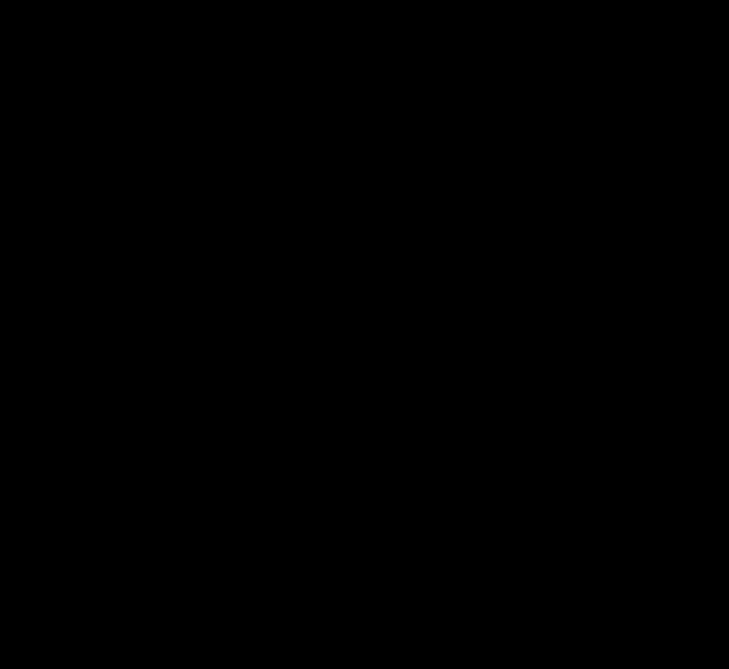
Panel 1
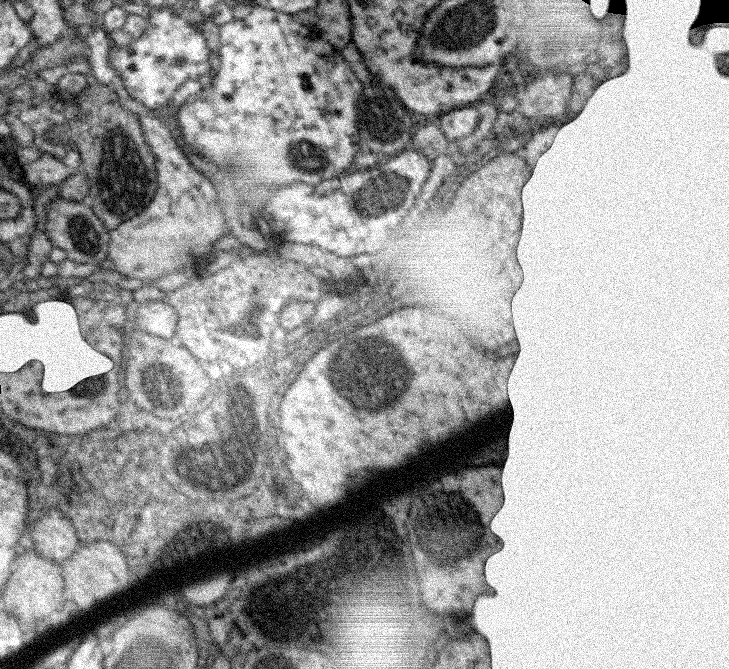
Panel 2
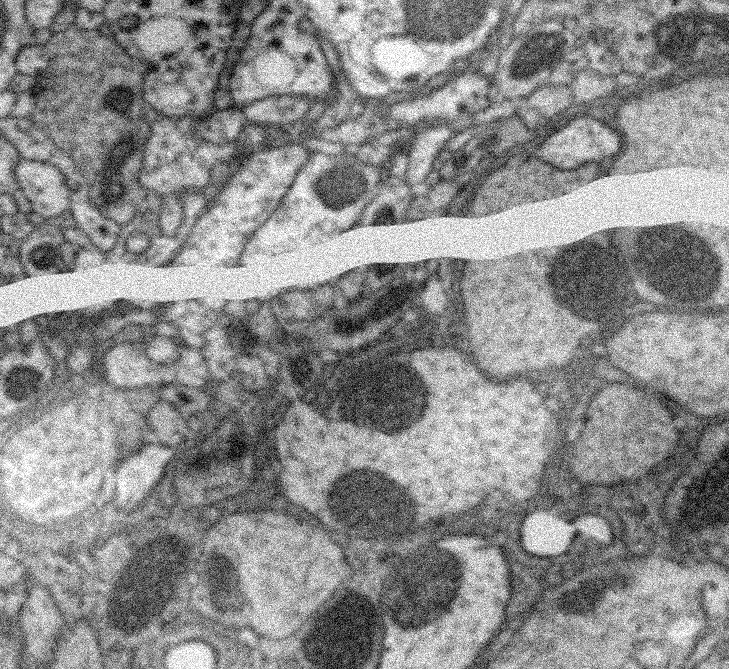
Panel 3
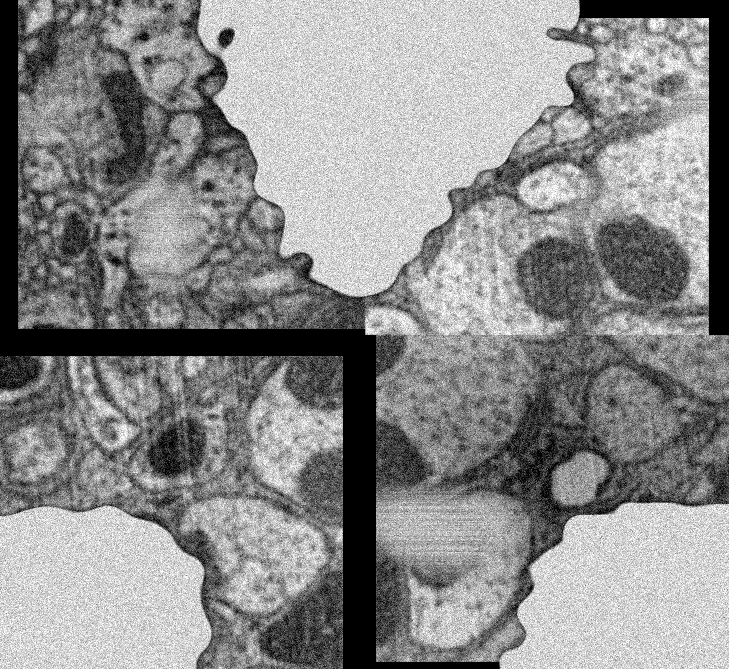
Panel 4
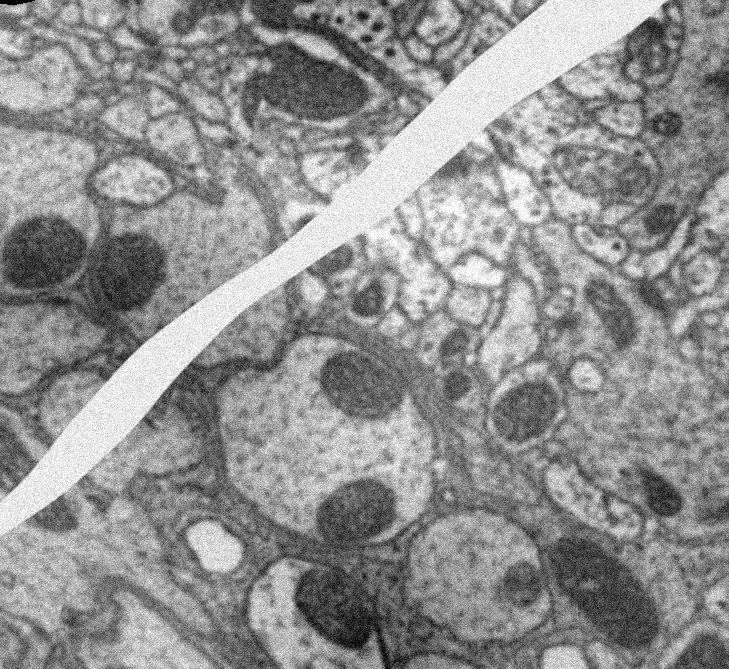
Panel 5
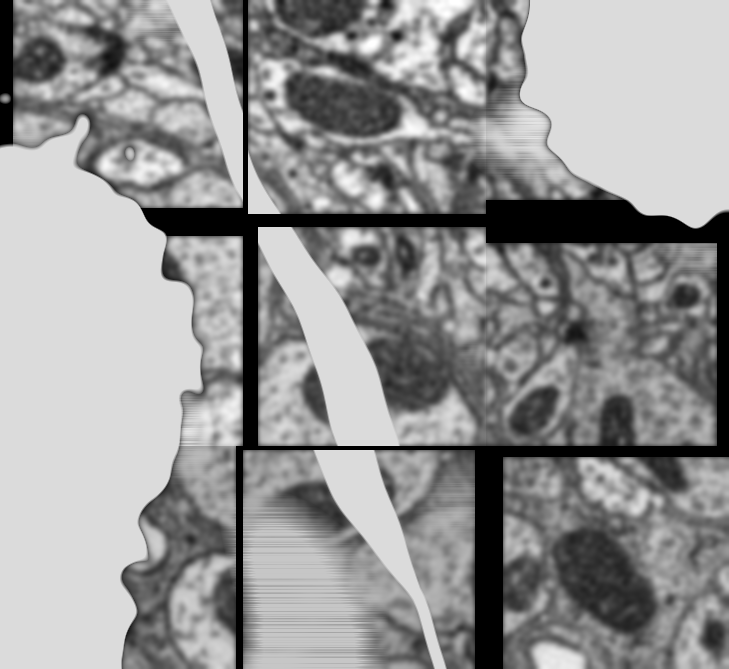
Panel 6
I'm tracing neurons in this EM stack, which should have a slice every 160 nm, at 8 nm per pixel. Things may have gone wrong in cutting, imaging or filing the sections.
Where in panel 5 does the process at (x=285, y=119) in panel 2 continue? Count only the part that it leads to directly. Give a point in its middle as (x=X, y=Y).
(x=441, y=20)

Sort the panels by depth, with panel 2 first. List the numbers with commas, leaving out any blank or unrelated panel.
2, 4, 3, 6, 5

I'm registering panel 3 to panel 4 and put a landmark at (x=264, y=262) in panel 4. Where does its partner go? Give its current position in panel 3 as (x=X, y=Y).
(x=276, y=308)

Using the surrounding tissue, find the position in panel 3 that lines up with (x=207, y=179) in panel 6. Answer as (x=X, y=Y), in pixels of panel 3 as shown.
(x=526, y=174)

